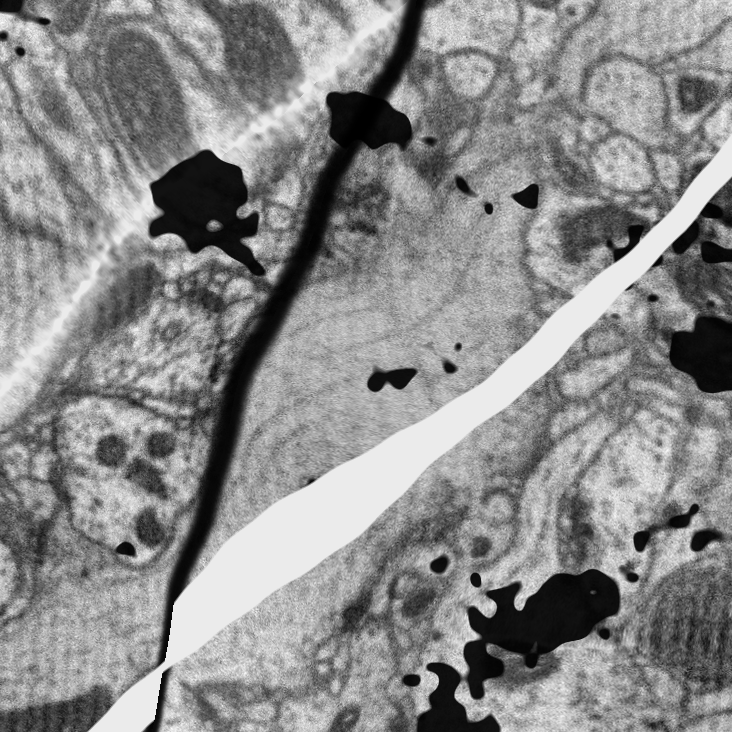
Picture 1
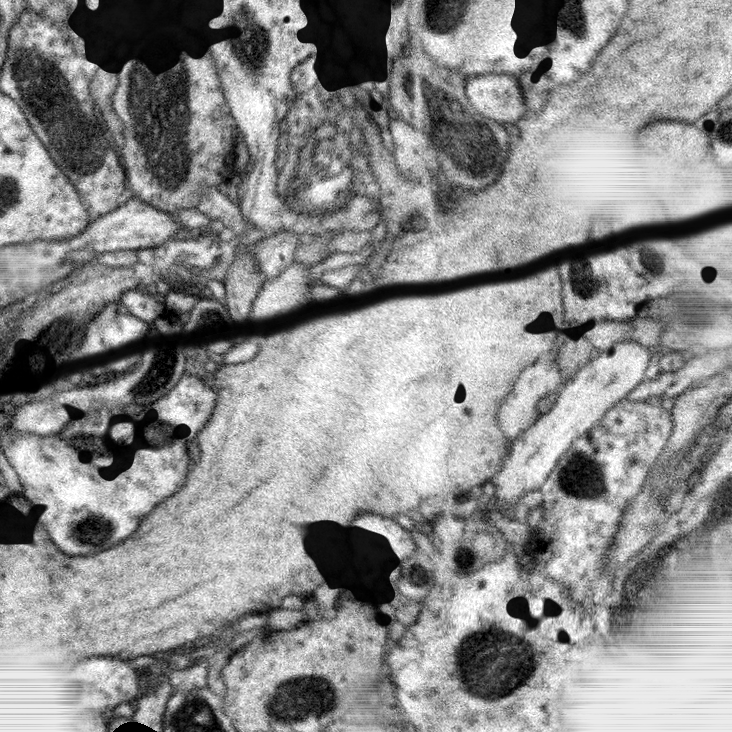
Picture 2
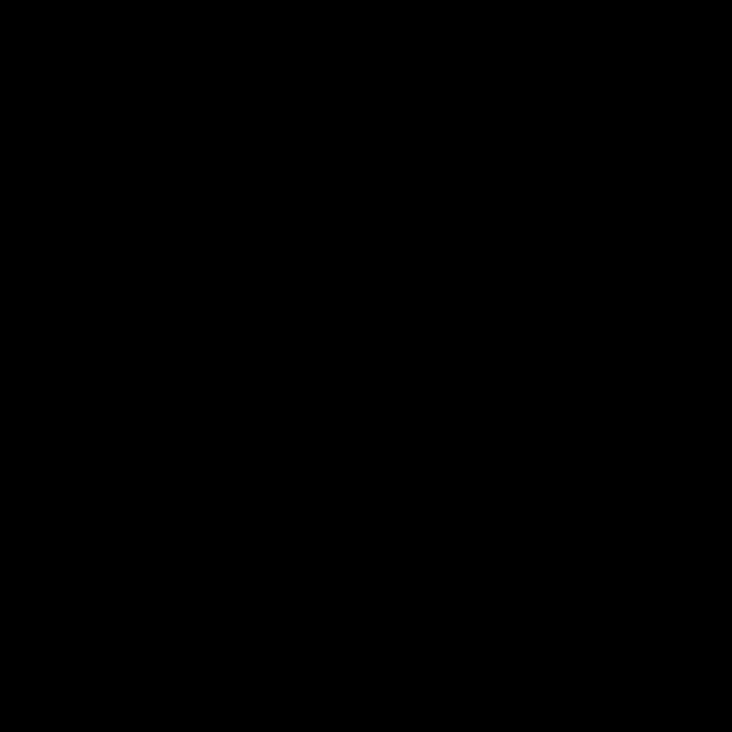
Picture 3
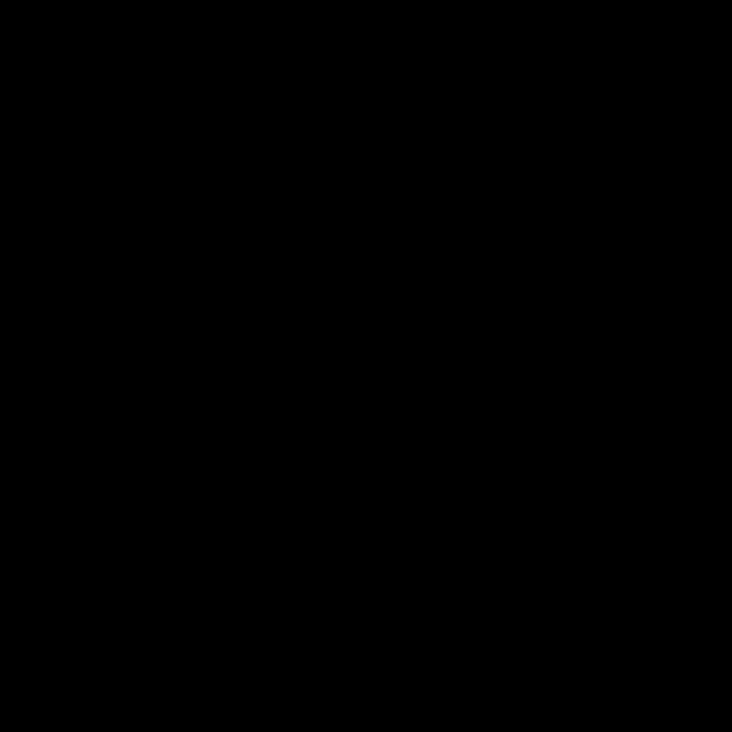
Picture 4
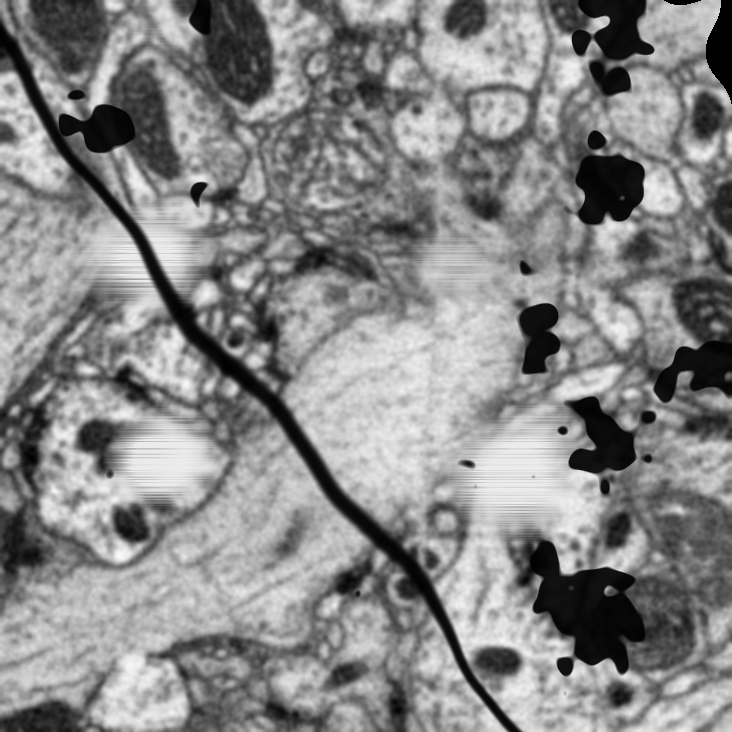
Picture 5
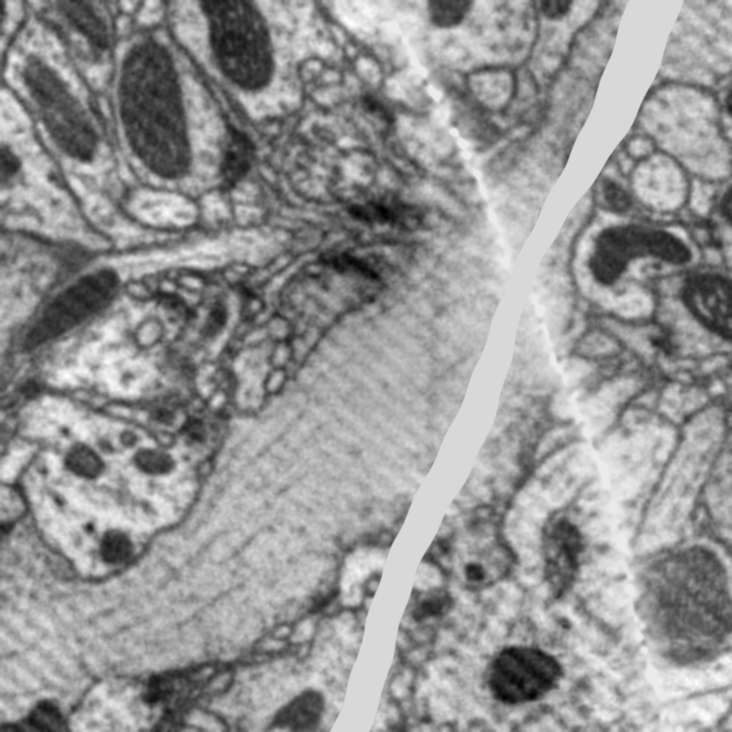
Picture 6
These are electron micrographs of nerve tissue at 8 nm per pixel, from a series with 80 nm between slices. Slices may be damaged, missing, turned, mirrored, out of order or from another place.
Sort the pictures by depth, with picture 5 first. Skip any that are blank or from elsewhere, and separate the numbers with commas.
5, 1, 6, 2

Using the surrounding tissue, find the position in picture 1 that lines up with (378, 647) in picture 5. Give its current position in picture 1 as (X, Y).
(383, 677)

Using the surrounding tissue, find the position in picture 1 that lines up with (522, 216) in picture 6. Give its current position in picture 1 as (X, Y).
(493, 220)

